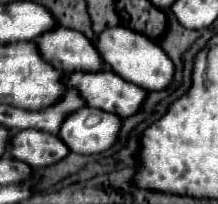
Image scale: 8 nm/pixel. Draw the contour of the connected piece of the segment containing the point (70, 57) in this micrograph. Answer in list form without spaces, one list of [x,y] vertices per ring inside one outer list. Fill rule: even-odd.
[[[59,26],[55,32],[47,32],[43,40],[37,40],[37,44],[39,52],[43,52],[43,58],[49,60],[53,68],[59,68],[59,72],[103,70],[103,60],[97,48],[77,30]]]

